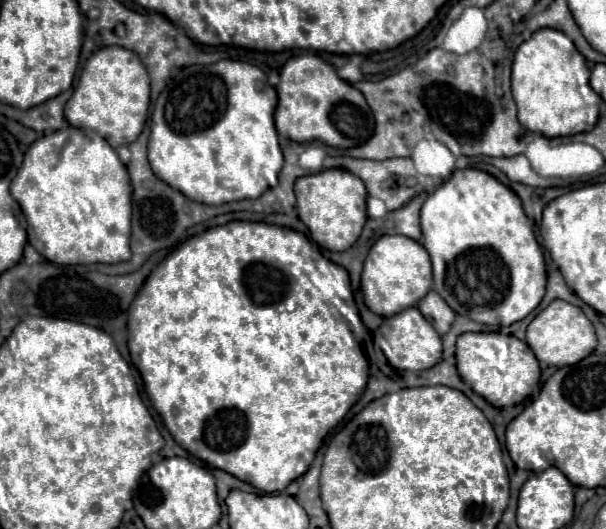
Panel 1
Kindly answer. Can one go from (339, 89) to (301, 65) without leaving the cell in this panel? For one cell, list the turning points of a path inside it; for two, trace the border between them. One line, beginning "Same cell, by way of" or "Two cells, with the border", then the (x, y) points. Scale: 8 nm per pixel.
Same cell, by way of (326, 70)

